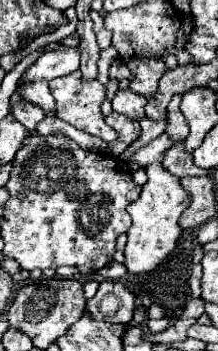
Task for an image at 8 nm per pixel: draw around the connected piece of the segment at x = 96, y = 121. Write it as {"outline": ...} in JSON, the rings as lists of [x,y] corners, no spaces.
{"outline":[[[73,71],[65,77],[57,77],[49,81],[49,89],[57,101],[57,117],[75,125],[77,129],[83,129],[95,137],[101,137],[103,141],[113,141],[117,139],[115,131],[103,121],[101,115],[101,103],[105,101],[105,87],[97,79],[83,79],[81,71]]]}

